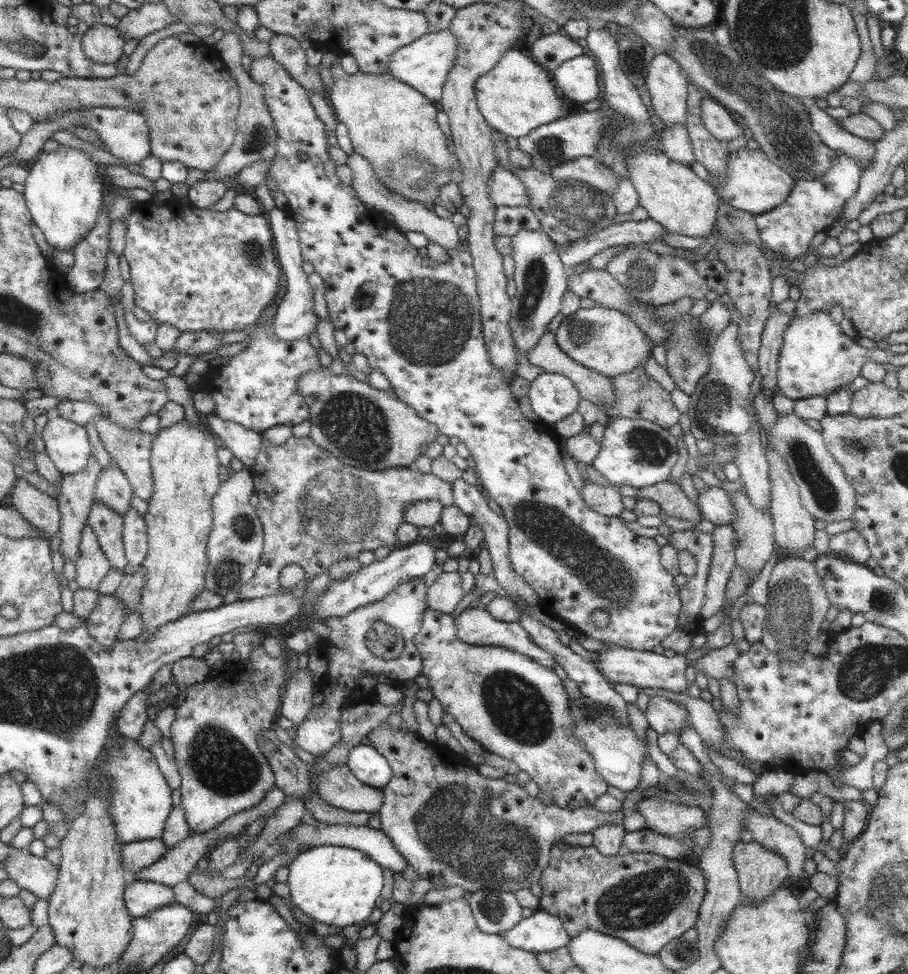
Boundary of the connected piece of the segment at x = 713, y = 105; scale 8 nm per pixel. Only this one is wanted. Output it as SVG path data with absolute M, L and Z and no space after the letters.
M703 96L700 108L703 128L713 139L725 143L743 134L742 129L731 120L731 112L720 106L713 98Z

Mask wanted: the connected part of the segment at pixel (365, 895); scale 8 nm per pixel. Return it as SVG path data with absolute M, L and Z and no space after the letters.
M314 846L301 851L292 862L286 866L289 869L286 883L289 888L290 902L292 902L303 914L322 922L327 926L343 928L357 922L363 922L371 914L375 900L381 892L381 868L373 859L350 847L335 848L335 846Z

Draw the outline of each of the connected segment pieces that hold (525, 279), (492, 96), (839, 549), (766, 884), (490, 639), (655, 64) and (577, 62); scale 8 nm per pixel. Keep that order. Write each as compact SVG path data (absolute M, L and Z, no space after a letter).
M541 229L518 230L511 237L510 256L515 263L512 279L516 288L510 299L510 330L514 345L526 354L545 334L547 323L559 312L568 280L565 280L555 243Z
M509 49L485 74L478 76L473 93L479 113L491 129L503 136L519 139L538 129L538 126L557 120L561 100L547 82L549 76L545 74L544 68L533 64L521 52Z
M853 528L829 536L827 553L856 563L864 563L871 556L866 539Z
M737 841L732 846L731 863L737 875L741 899L748 903L758 903L765 895L771 894L778 886L781 886L787 878L786 860L776 852L757 844L756 842L743 843Z
M476 607L471 609L464 609L457 618L453 619L455 622L455 635L461 642L465 642L467 645L474 646L503 646L507 650L515 651L517 654L523 654L527 658L531 658L533 662L539 662L539 666L545 666L553 668L555 659L553 655L549 655L547 651L539 649L534 642L530 641L530 636L523 630L521 624L518 622L499 622L498 619L493 618L482 607Z
M655 52L644 83L650 96L651 108L663 124L686 122L689 80L670 56Z
M589 54L577 55L552 71L555 86L563 97L573 104L587 103L597 98L599 84L595 63Z

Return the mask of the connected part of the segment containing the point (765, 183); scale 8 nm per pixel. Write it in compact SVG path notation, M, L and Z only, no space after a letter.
M742 147L735 152L727 153L726 158L725 176L712 177L708 182L715 187L715 195L719 195L720 202L724 202L727 206L756 215L771 210L791 194L795 179L790 176L789 172L778 167L776 163L771 163L759 149L749 150L749 148Z

